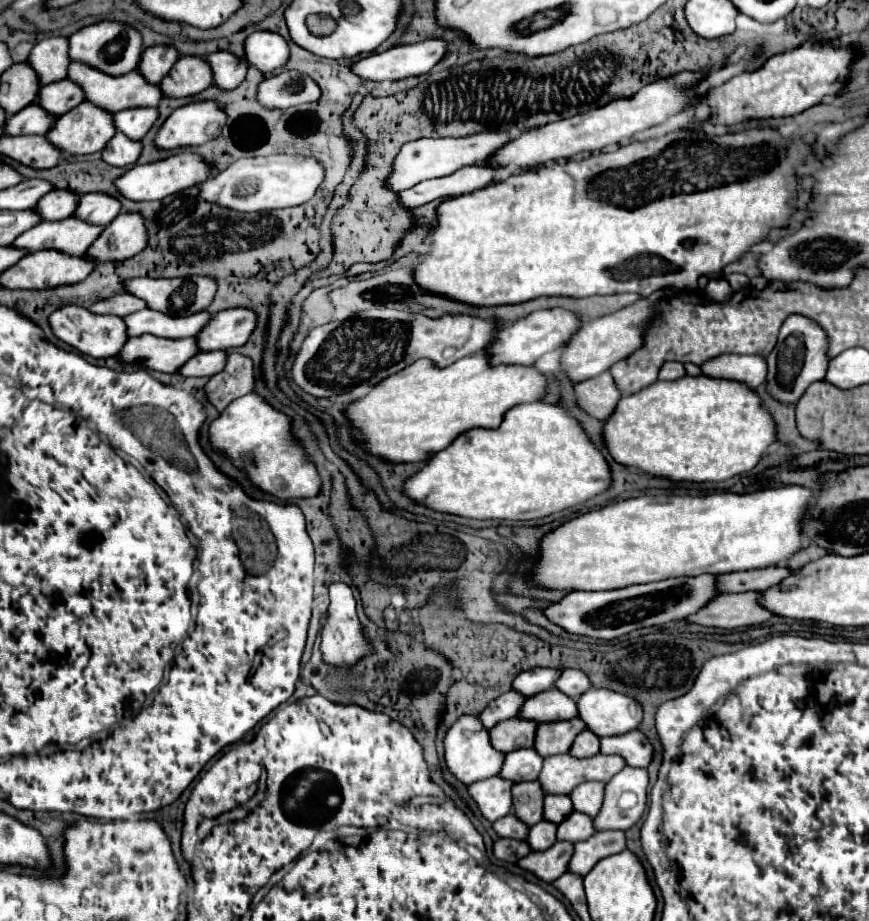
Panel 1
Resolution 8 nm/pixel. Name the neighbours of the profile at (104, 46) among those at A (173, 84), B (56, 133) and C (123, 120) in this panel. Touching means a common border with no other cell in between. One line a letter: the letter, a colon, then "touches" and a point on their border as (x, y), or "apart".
A: apart
B: apart
C: apart

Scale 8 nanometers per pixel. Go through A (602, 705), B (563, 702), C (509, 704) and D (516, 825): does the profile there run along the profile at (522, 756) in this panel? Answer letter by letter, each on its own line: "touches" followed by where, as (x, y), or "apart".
A: apart
B: apart
C: apart
D: apart

